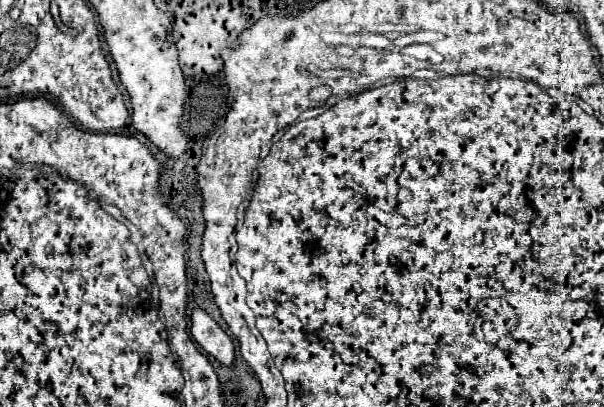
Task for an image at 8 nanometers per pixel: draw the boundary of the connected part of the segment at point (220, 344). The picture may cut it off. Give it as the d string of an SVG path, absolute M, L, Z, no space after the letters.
M199 308L193 310L191 322L193 322L191 334L193 334L195 342L223 366L233 366L235 346L233 346L231 338L221 330L221 326L207 312L203 312Z

